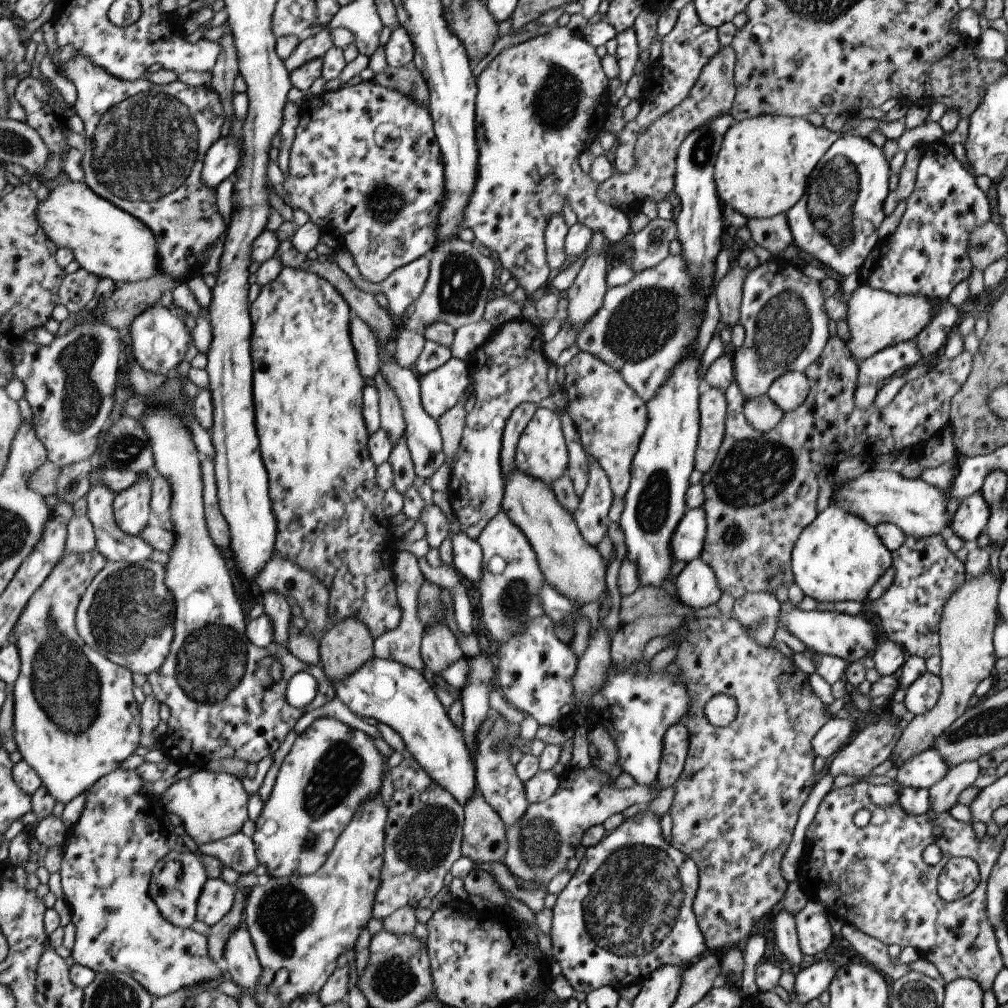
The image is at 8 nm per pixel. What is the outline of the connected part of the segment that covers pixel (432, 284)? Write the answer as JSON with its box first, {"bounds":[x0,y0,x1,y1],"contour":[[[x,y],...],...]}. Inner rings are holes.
{"bounds":[405,235,496,333],"contour":[[[451,235],[434,245],[428,252],[428,277],[421,294],[414,300],[405,329],[418,333],[432,322],[445,322],[453,330],[460,326],[482,321],[483,305],[493,296],[496,287],[495,264],[474,241],[461,241]]]}

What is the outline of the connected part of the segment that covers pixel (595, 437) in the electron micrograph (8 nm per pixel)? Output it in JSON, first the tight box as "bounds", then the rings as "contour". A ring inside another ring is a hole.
{"bounds":[561,351,646,522],"contour":[[[578,351],[563,367],[564,383],[561,390],[567,394],[566,413],[574,424],[585,454],[591,455],[597,460],[597,464],[608,478],[612,494],[612,501],[608,508],[608,519],[610,522],[618,522],[624,507],[624,496],[628,489],[632,456],[635,454],[646,425],[646,402],[643,402],[641,397],[637,396],[635,391],[625,384],[617,370],[596,356],[591,356],[588,352]]]}

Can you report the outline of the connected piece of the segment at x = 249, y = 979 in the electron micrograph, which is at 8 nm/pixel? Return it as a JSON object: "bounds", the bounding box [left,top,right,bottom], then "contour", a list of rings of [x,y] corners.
{"bounds":[224,924,264,1000],"contour":[[[245,924],[233,932],[224,955],[229,965],[228,977],[256,1000],[255,994],[264,968]]]}

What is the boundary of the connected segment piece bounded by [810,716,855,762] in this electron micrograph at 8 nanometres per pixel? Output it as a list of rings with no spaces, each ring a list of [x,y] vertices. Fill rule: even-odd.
[[[832,716],[813,735],[810,745],[815,757],[828,761],[855,732],[855,727],[848,719]]]

